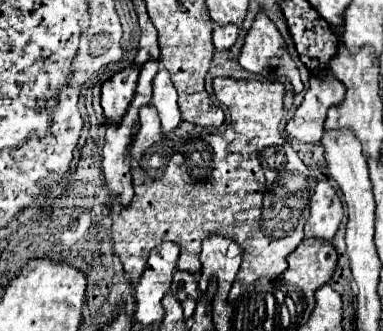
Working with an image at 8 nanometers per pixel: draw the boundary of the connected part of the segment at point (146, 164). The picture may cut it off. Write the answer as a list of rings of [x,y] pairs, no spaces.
[[[214,77],[214,95],[216,99],[220,99],[222,105],[226,105],[226,109],[230,111],[230,125],[228,129],[222,133],[222,135],[212,135],[212,133],[184,133],[180,129],[176,131],[170,131],[170,133],[162,133],[160,129],[160,119],[158,119],[158,111],[154,111],[152,105],[146,105],[142,107],[140,111],[140,129],[138,129],[138,135],[132,143],[132,181],[134,181],[134,199],[130,201],[130,205],[122,207],[122,203],[112,203],[112,239],[114,239],[114,253],[120,257],[122,265],[124,265],[124,271],[128,273],[128,277],[132,281],[138,281],[142,271],[144,271],[144,265],[148,261],[148,255],[150,255],[150,247],[156,247],[158,243],[164,243],[164,241],[174,241],[180,245],[182,253],[180,253],[180,259],[178,259],[178,269],[180,271],[190,271],[190,273],[200,273],[200,261],[198,261],[198,255],[200,255],[200,243],[204,237],[208,237],[210,233],[222,233],[222,235],[228,235],[230,239],[234,239],[242,251],[244,251],[244,259],[242,259],[242,267],[238,271],[238,281],[242,285],[250,285],[254,283],[258,277],[278,277],[282,275],[286,269],[288,269],[288,263],[286,263],[286,257],[302,243],[304,239],[304,223],[308,219],[308,201],[314,193],[314,187],[316,187],[316,179],[310,175],[310,169],[302,163],[302,159],[298,157],[298,153],[290,147],[290,143],[286,143],[282,131],[280,131],[280,123],[282,123],[282,117],[284,117],[284,109],[282,109],[282,99],[284,99],[284,85],[280,81],[256,81],[256,79],[230,79],[230,77]]]

